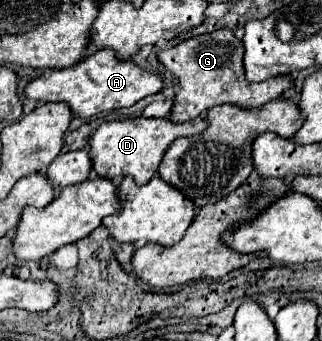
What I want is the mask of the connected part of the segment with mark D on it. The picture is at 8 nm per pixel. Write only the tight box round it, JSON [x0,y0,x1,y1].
[89,118,207,186]

